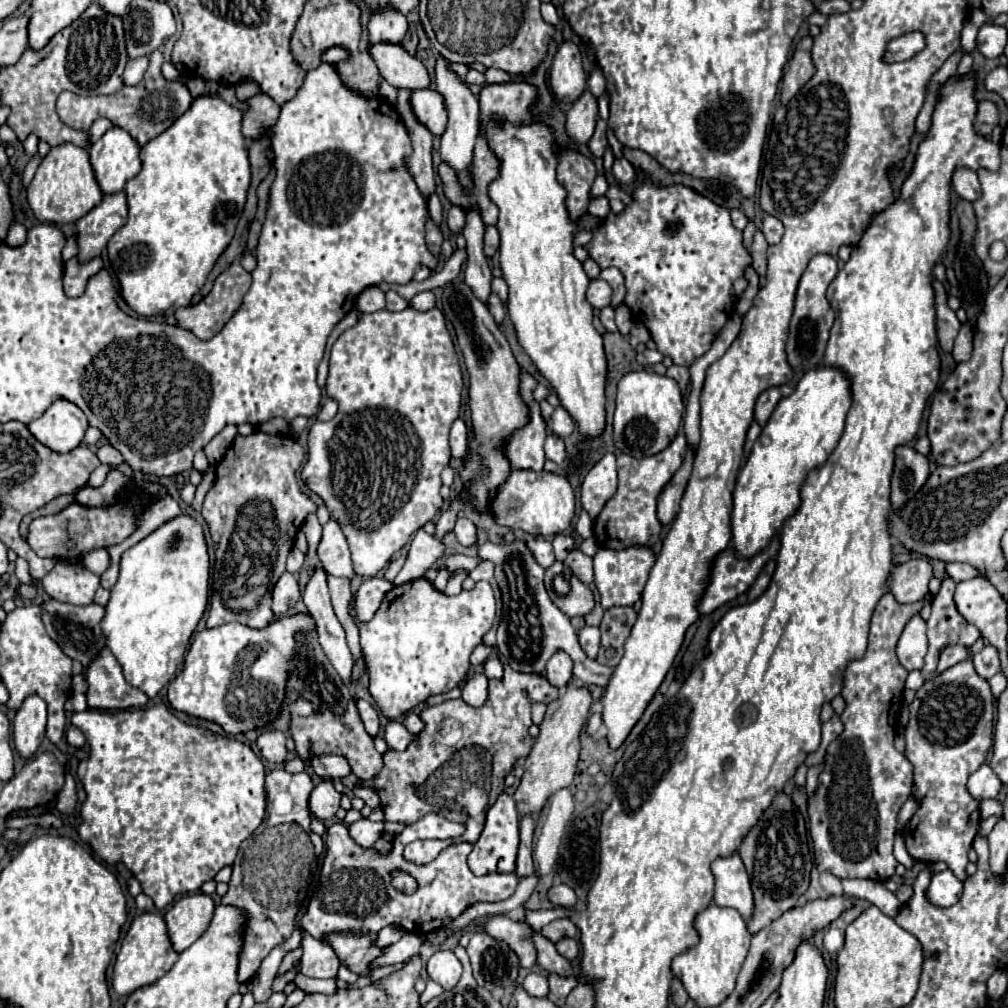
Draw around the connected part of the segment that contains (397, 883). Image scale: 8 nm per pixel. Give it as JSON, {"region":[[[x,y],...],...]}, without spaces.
{"region":[[[400,869],[398,871],[392,871],[390,877],[392,877],[394,889],[398,889],[400,893],[414,893],[418,889],[416,879],[412,875],[408,875],[406,871],[400,871]]]}

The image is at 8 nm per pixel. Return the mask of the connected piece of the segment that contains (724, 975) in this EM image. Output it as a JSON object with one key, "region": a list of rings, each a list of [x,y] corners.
{"region":[[[710,903],[704,911],[696,915],[694,929],[698,933],[698,943],[674,957],[672,971],[684,983],[688,995],[696,1001],[696,1005],[714,1007],[720,1005],[734,991],[734,981],[738,977],[742,961],[746,959],[752,935],[748,933],[746,921],[736,909],[720,907],[716,903]]]}

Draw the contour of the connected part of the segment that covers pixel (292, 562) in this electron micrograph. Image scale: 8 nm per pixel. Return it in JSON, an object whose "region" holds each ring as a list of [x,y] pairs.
{"region":[[[292,549],[292,551],[290,551],[290,555],[288,555],[286,569],[288,569],[290,573],[298,573],[298,571],[300,571],[300,567],[302,567],[302,561],[304,561],[304,557],[302,557],[302,551],[298,551],[298,549]]]}

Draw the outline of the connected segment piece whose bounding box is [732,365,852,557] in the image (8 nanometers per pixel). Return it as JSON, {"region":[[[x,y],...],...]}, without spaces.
{"region":[[[812,367],[808,373],[802,375],[798,381],[796,389],[792,395],[782,397],[780,403],[776,405],[772,417],[768,419],[766,427],[762,429],[760,437],[756,439],[750,457],[746,459],[744,467],[738,473],[736,479],[736,489],[732,493],[734,509],[732,509],[732,541],[734,541],[734,551],[738,557],[754,557],[760,553],[768,543],[774,531],[782,527],[782,523],[796,513],[800,507],[800,487],[806,479],[806,475],[822,465],[828,455],[834,451],[838,445],[838,439],[842,437],[844,431],[844,419],[846,413],[852,405],[852,393],[850,393],[850,379],[848,375],[838,369],[838,367]]]}

